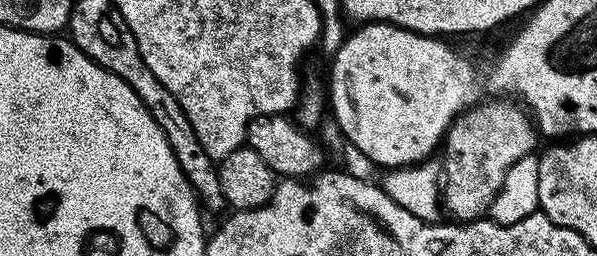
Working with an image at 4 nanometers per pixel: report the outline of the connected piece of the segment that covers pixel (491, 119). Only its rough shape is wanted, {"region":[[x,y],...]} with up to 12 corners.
{"region":[[485,99],[446,133],[442,200],[483,217],[510,166],[537,151],[529,113]]}

